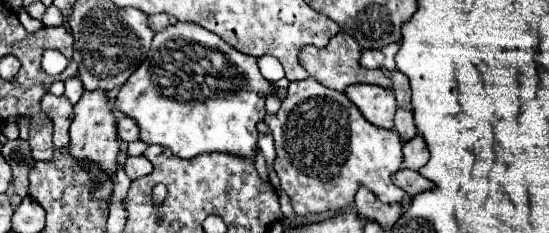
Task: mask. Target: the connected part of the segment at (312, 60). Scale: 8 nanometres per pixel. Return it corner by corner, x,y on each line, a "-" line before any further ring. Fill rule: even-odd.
339,31
323,49
317,49
313,45
303,47
299,51
299,61
309,71
311,77
315,77
319,83
323,83
325,87
331,87
335,91
345,91
345,87
355,85
355,83
373,83
373,85
381,85
385,89
391,89
391,79
381,69
361,67
359,55
361,55
359,43
355,43
355,39
349,33

